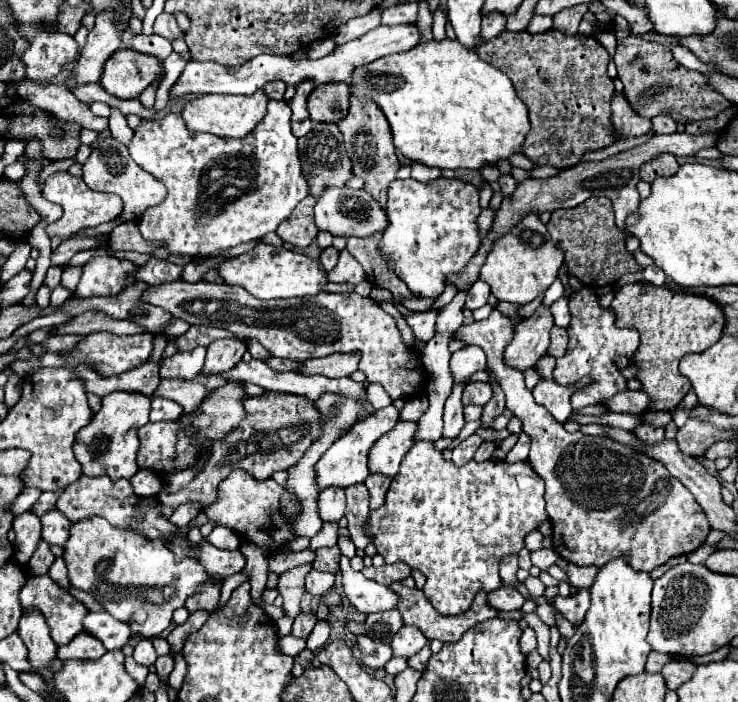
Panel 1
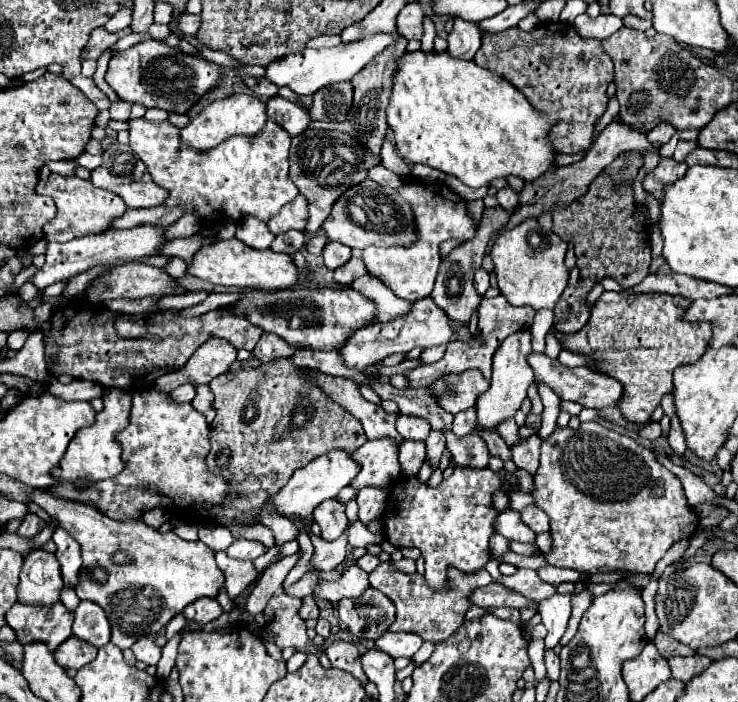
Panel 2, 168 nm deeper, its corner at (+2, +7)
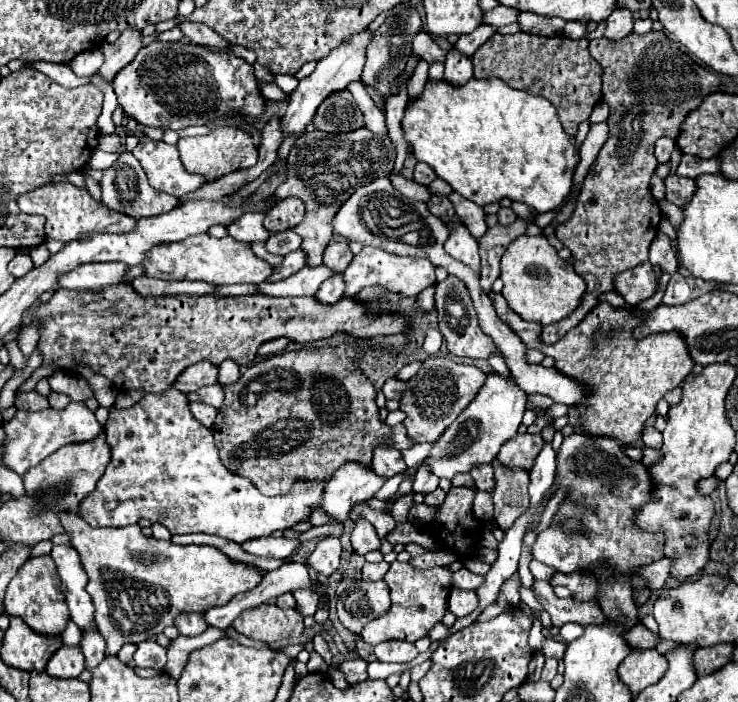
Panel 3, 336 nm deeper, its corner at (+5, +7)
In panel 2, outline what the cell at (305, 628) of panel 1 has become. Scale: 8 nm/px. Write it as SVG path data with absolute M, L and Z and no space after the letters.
M308 596L308 598L304 598L302 600L302 608L300 608L300 618L302 620L308 620L308 618L318 618L318 606L316 606L316 602L314 602L314 598L312 596Z

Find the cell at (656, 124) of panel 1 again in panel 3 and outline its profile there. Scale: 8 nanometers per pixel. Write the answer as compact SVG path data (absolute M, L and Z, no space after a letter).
M661 138L661 140L657 140L657 144L655 144L655 156L657 156L659 164L669 162L671 152L673 152L673 146L675 146L675 140L671 140L671 138Z

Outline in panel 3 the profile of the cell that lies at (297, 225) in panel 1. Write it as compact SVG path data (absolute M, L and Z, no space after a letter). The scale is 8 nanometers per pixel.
M297 198L279 200L279 202L265 214L263 226L265 226L269 232L289 230L289 228L297 226L297 224L303 220L303 212L305 212L305 208L303 208L301 200L297 200Z

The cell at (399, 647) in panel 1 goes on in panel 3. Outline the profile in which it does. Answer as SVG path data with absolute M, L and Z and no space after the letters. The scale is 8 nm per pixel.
M391 640L391 642L381 642L375 646L375 656L381 662L411 662L417 658L417 648L409 642L399 642L399 640Z

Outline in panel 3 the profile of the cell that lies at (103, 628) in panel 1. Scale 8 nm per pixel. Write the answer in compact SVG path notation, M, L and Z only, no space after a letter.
M91 632L89 636L83 636L81 652L85 656L87 670L93 670L101 664L101 660L105 658L105 640L99 636L99 632Z

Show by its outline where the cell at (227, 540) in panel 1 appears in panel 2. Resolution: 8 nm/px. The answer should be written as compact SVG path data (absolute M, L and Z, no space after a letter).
M206 524L206 526L200 526L198 536L200 536L200 540L202 540L208 548L212 548L214 552L226 550L226 548L234 542L230 530L224 528L224 526L220 526L220 524Z

